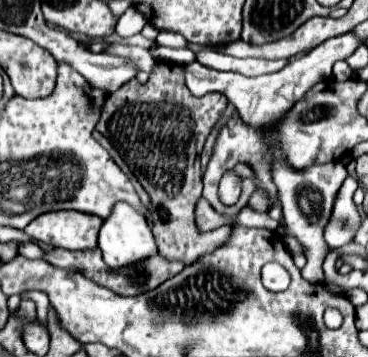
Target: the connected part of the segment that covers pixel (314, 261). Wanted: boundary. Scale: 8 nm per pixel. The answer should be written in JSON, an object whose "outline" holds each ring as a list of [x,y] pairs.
{"outline":[[[281,155],[275,159],[273,181],[279,189],[279,201],[283,205],[283,233],[287,237],[295,237],[303,245],[307,263],[301,269],[301,275],[309,283],[324,283],[325,281],[323,269],[321,269],[323,259],[327,255],[327,243],[323,239],[323,231],[331,219],[335,197],[345,177],[347,177],[347,169],[343,163],[327,163],[327,165],[309,167],[307,171],[291,171],[289,167],[283,165]]]}

